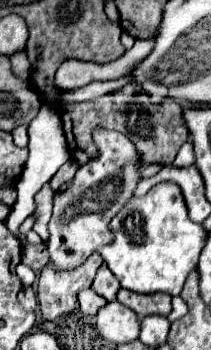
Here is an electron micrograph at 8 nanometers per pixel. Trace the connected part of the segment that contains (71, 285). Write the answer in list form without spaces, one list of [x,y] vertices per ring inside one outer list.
[[[94,254],[76,270],[62,272],[46,266],[38,278],[38,290],[36,290],[42,316],[46,320],[54,320],[66,312],[78,310],[78,292],[80,288],[92,286],[92,280],[100,264],[102,258]]]

